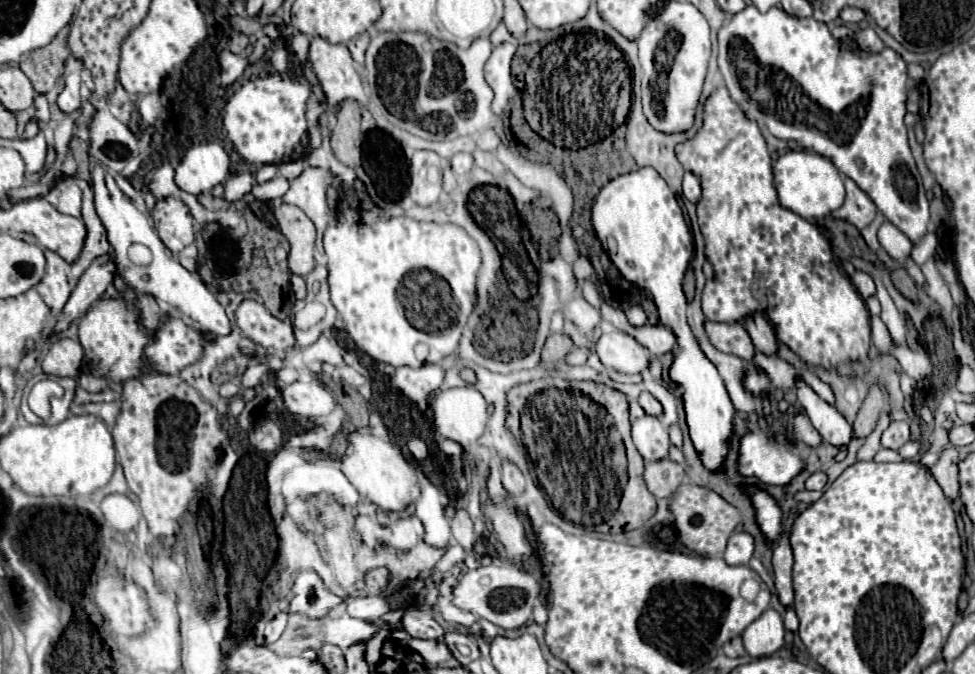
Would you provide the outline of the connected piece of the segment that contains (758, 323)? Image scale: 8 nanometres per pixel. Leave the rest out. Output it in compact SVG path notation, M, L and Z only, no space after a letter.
M755 314L755 316L747 318L745 328L747 328L747 332L749 332L749 336L751 336L755 348L757 348L761 354L771 356L771 354L777 352L779 342L777 342L773 328L769 326L769 322L765 320L763 314Z

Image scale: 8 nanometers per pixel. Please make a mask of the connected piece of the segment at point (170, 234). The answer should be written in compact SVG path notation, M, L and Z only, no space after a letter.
M163 198L153 208L153 222L161 242L173 252L181 252L193 242L193 218L179 198Z

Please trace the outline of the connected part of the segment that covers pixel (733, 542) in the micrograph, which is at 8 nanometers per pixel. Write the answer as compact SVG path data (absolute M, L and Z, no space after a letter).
M733 532L725 550L725 562L731 566L747 564L753 556L753 538L747 532Z

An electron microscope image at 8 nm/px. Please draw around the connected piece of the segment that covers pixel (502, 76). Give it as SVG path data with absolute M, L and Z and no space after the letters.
M499 44L485 64L485 80L495 92L493 112L501 112L505 104L517 94L511 78L511 60L515 54L513 44Z

